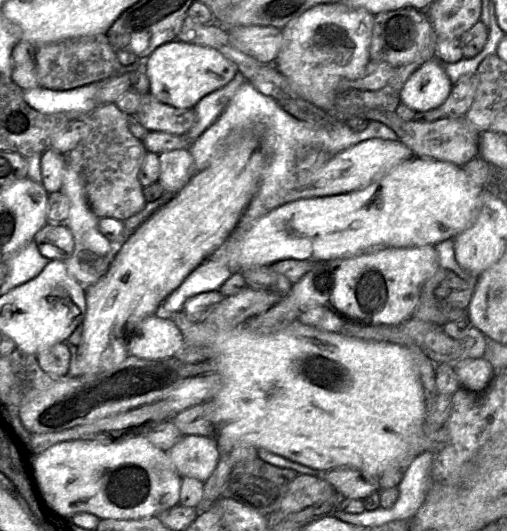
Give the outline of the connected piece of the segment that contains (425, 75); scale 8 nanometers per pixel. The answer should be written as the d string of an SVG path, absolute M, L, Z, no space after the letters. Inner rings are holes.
M433 58L421 65L406 81L401 104L415 112L439 108L451 93L453 83L440 62Z

